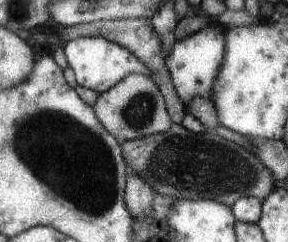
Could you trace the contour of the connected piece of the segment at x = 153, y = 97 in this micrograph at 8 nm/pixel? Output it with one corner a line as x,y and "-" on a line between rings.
131,73
108,92
99,94
93,108
102,125
105,125
119,142
166,133
173,124
160,88
150,76
144,74

